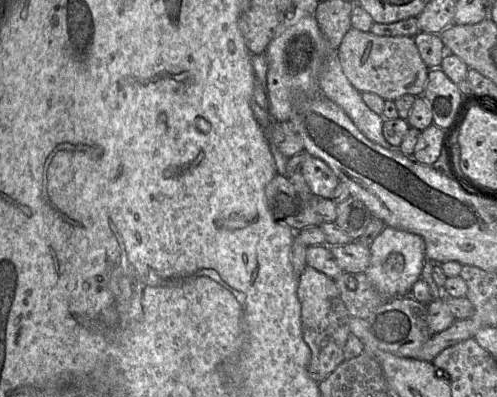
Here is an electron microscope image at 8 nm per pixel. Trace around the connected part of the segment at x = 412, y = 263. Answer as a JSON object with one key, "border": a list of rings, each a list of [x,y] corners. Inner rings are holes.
{"border":[[[385,226],[370,246],[370,255],[370,265],[365,274],[377,292],[386,299],[410,296],[426,262],[425,240],[417,234]]]}

